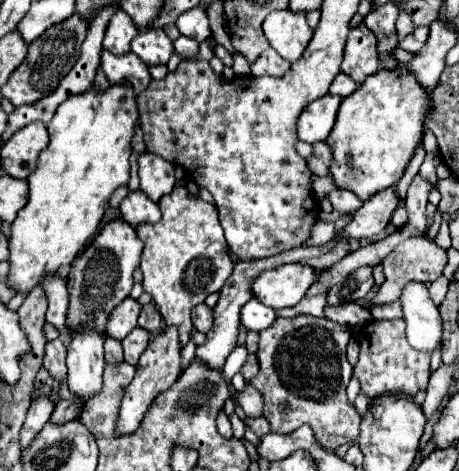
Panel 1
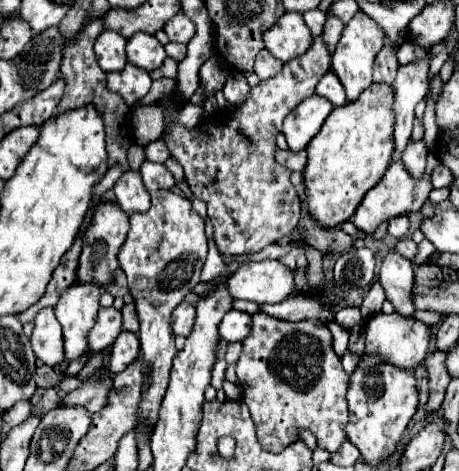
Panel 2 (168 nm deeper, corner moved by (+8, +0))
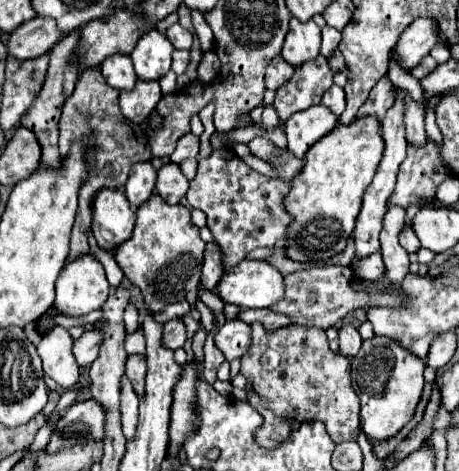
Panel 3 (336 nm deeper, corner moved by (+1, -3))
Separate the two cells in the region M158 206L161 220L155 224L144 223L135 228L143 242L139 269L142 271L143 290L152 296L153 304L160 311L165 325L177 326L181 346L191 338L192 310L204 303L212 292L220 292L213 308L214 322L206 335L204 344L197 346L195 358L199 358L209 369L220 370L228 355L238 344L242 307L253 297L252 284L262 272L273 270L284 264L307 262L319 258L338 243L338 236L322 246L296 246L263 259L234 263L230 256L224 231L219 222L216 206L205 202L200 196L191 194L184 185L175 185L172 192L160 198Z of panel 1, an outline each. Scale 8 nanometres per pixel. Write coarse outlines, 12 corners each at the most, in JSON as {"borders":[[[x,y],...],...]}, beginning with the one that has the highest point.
{"borders":[[[184,185],[135,228],[139,269],[165,325],[234,271],[216,206]],[[296,246],[263,259],[239,261],[220,289],[214,322],[195,358],[220,370],[238,344],[242,307],[262,272],[331,252]]]}

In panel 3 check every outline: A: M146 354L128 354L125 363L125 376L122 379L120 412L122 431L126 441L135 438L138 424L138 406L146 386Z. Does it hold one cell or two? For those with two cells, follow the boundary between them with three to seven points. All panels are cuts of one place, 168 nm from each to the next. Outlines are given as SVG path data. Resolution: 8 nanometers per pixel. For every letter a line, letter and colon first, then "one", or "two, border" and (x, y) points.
A: two, border (125, 375), (134, 391), (140, 397)

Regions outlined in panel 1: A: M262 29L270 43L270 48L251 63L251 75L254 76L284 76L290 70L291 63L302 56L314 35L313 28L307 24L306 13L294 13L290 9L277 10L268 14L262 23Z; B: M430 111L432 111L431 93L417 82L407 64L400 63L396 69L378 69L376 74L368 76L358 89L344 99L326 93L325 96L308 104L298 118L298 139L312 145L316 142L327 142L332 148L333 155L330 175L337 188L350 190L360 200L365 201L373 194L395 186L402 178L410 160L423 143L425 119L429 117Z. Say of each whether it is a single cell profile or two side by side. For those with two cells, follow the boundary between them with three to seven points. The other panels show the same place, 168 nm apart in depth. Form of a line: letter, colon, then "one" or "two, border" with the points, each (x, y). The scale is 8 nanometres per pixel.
A: two, border (270, 47), (273, 47), (290, 63)
B: two, border (343, 99), (338, 108), (334, 127), (327, 135), (325, 141)

